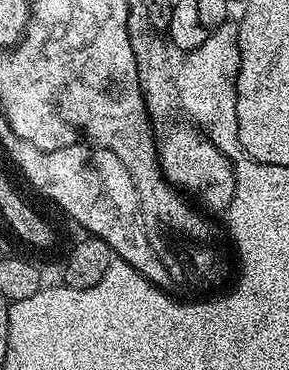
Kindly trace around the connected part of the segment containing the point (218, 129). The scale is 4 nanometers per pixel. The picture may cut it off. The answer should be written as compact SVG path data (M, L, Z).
M226 22L202 42L184 60L174 72L176 98L180 102L180 111L195 127L207 130L207 137L223 152L231 153L238 145L238 120L236 118L236 75L240 65L238 50L239 23Z

